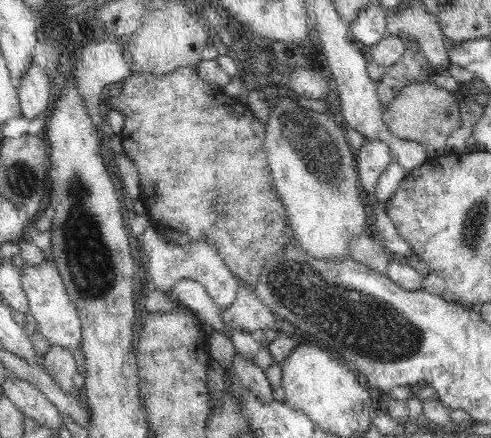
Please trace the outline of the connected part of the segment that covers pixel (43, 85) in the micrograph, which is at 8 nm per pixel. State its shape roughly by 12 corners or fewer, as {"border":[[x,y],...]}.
{"border":[[33,63],[17,87],[27,120],[49,108],[51,79]]}

